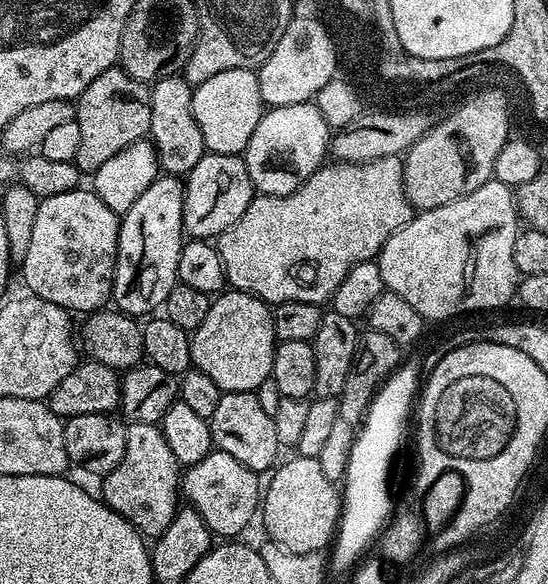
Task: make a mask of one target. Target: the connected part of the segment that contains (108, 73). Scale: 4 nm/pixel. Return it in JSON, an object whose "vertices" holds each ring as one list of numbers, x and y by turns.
{"vertices":[[112,67,101,71,89,87,77,98,75,120,81,127,81,147,77,147,74,163,80,174,94,175,105,162,113,159,117,151,123,151,133,143,144,140,151,132,151,91,144,82,130,77,121,67]]}

